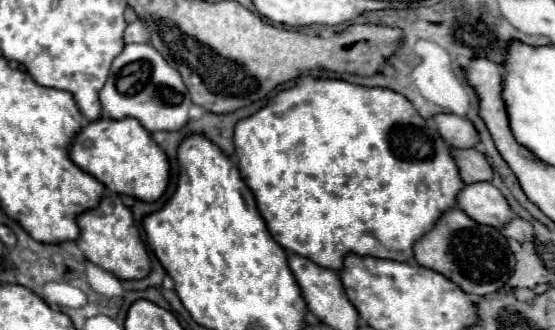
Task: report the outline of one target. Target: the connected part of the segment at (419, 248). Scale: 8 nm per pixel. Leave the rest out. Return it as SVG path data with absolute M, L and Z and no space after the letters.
M460 208L444 212L434 228L414 244L414 260L424 268L440 272L470 296L484 296L502 288L514 266L514 254L500 230L474 222Z

